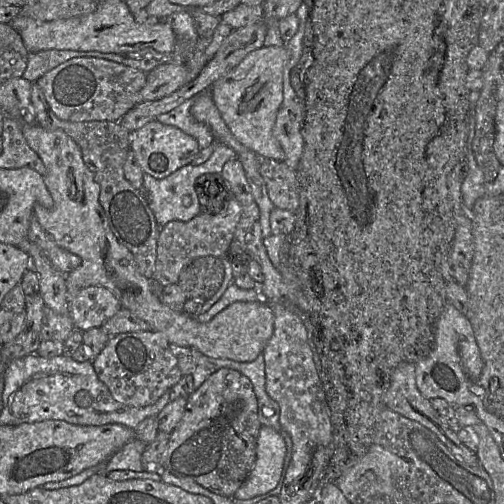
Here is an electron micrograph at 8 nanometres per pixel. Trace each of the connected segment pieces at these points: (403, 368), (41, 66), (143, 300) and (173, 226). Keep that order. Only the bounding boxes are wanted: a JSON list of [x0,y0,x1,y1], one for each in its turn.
[[383,362,479,465],[22,49,130,83],[22,122,274,363],[153,197,241,286]]

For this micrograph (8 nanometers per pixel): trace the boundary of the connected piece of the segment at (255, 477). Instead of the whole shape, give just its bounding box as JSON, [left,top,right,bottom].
[234,426,286,500]

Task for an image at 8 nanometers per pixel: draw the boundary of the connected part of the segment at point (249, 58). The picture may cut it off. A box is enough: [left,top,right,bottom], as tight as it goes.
[209,46,288,162]

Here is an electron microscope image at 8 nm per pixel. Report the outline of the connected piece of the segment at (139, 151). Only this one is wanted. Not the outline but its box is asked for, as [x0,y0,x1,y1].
[131,120,200,179]

